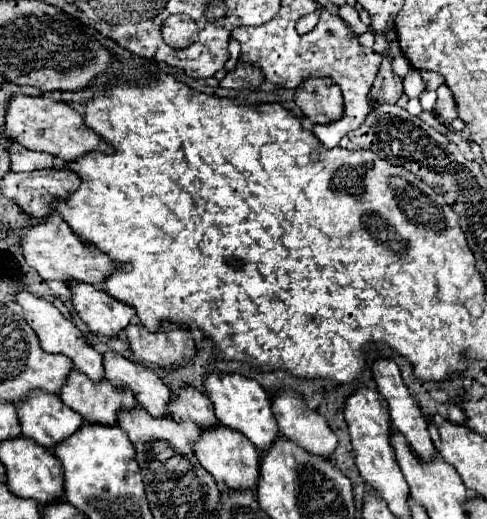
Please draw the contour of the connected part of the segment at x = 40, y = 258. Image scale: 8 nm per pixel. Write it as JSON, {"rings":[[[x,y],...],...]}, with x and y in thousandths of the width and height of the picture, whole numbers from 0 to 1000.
{"rings":[[[105,407],[92,422],[60,437],[43,437],[39,476],[47,484],[51,503],[88,538],[125,538],[125,541],[154,538],[154,541],[175,541],[195,549],[195,545],[211,545],[228,522],[253,514],[253,511],[236,511],[228,499],[220,499],[220,491],[199,484],[191,472],[175,472],[113,407]]]}

